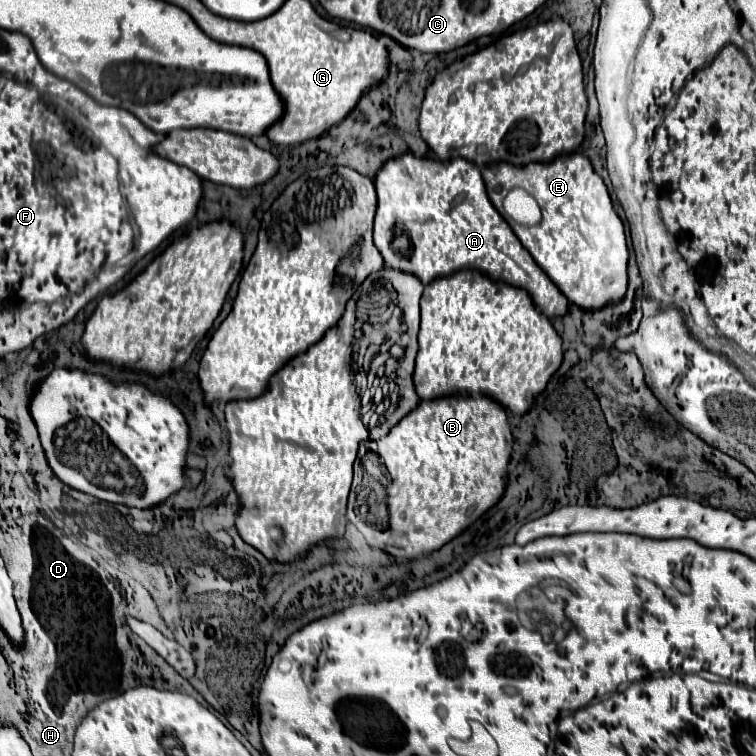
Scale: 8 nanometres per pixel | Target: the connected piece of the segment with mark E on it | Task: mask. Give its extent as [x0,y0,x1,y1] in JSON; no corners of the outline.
[482,153,628,309]

